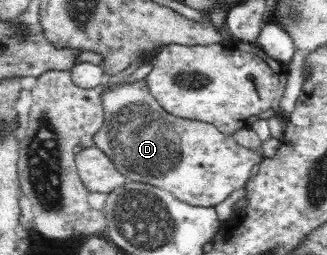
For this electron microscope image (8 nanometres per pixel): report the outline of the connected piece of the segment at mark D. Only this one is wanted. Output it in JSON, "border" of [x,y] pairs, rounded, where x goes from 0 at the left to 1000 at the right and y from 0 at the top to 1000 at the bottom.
{"border":[[[443,310],[346,333],[312,361],[318,482],[284,529],[281,557],[312,588],[379,682],[394,714],[474,729],[517,749],[535,776],[596,808],[657,812],[694,784],[713,753],[731,745],[771,694],[774,659],[810,612],[798,573],[789,584],[731,569],[709,533],[682,525],[654,486],[612,471],[554,467],[517,447],[462,373]]]}

